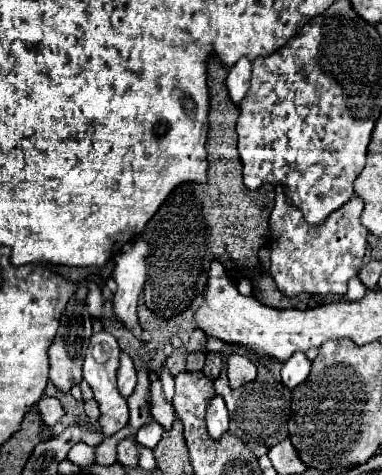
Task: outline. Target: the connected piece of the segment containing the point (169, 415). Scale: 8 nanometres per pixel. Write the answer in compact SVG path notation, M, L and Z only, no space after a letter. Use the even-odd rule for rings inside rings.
M156 380L152 382L152 400L150 400L150 406L152 406L152 416L158 424L162 424L164 428L170 428L172 422L174 422L174 406L172 402L168 402L164 398L164 390L162 390L162 382Z

